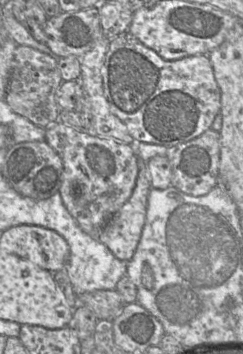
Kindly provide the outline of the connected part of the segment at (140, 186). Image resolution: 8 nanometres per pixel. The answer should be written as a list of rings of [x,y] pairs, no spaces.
[[[137,158],[139,172],[133,194],[98,236],[98,240],[124,262],[133,258],[140,242],[146,222],[148,196],[152,189],[147,162]]]

